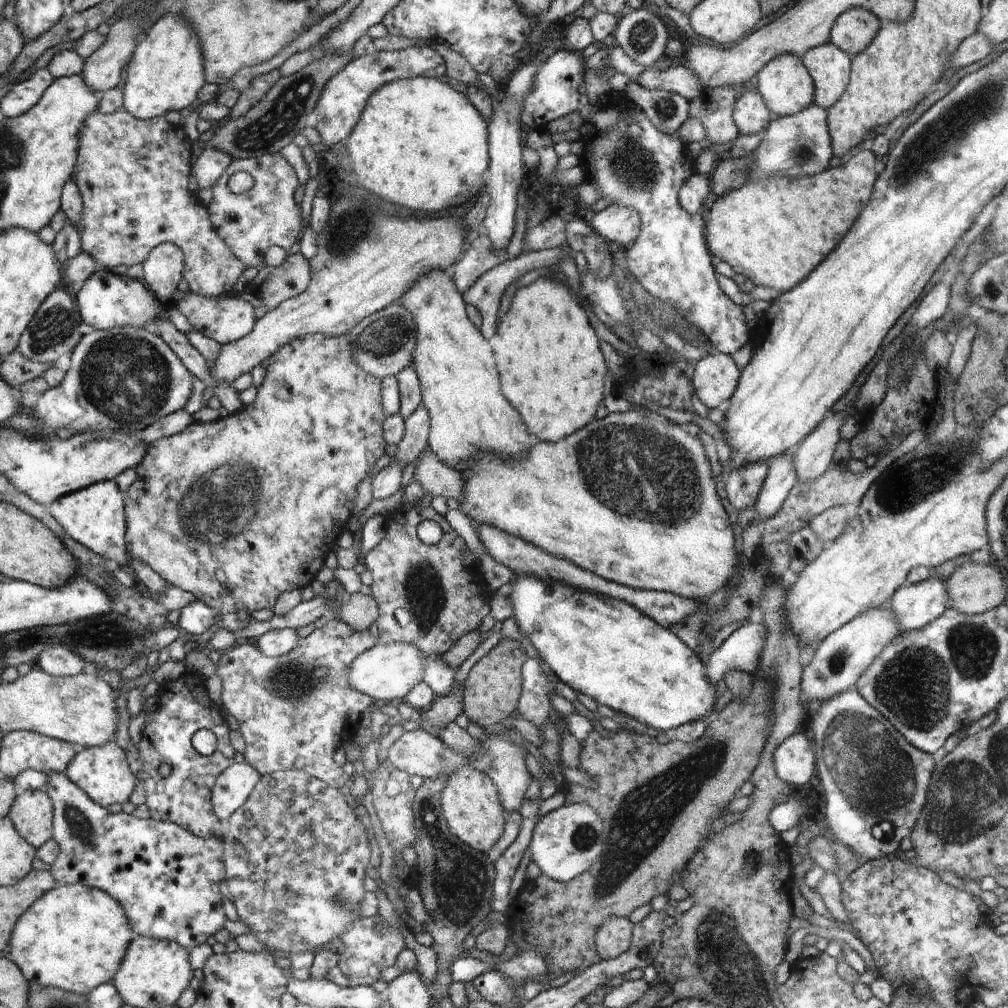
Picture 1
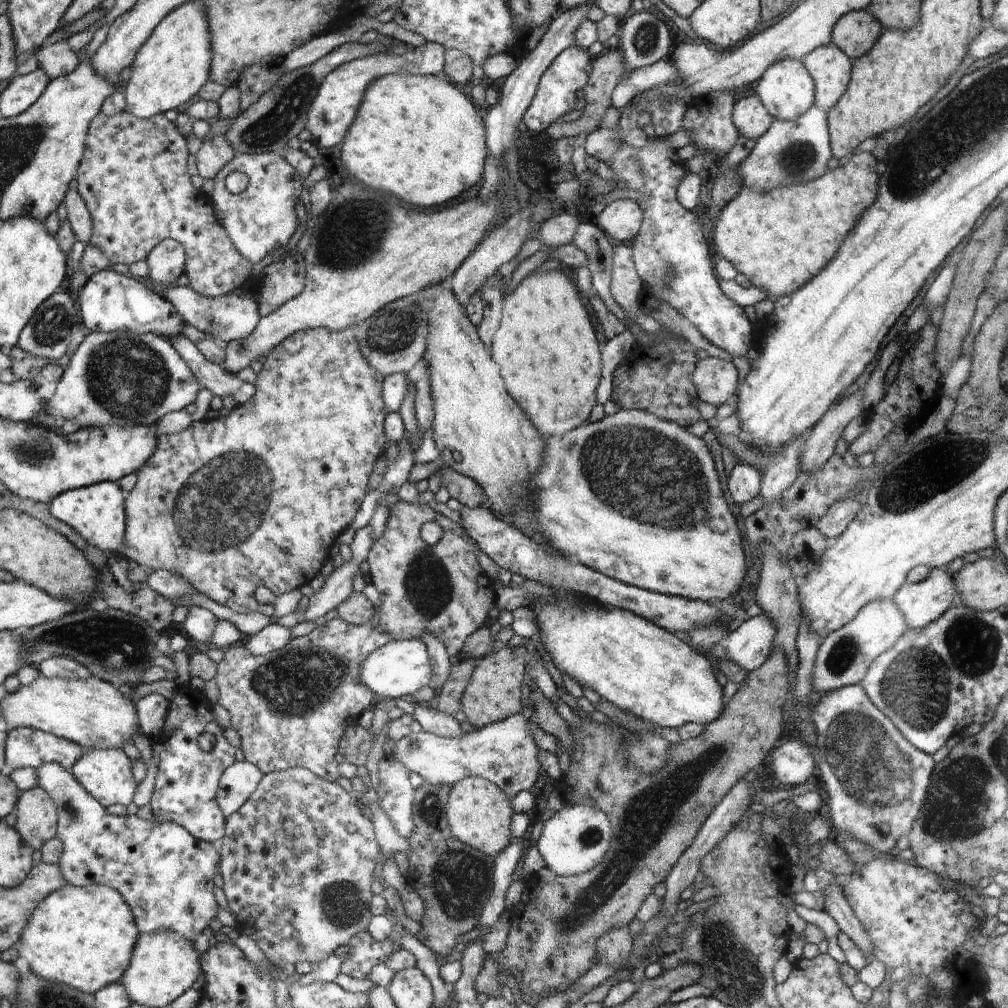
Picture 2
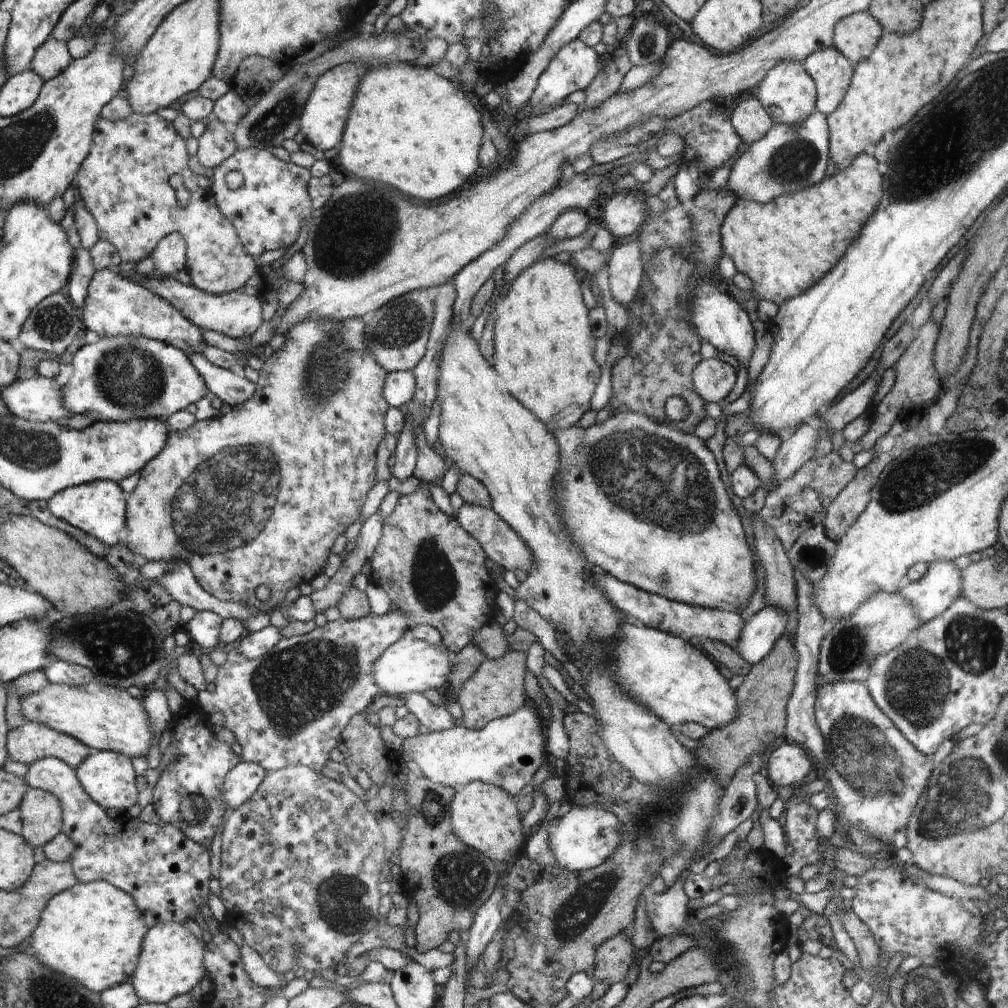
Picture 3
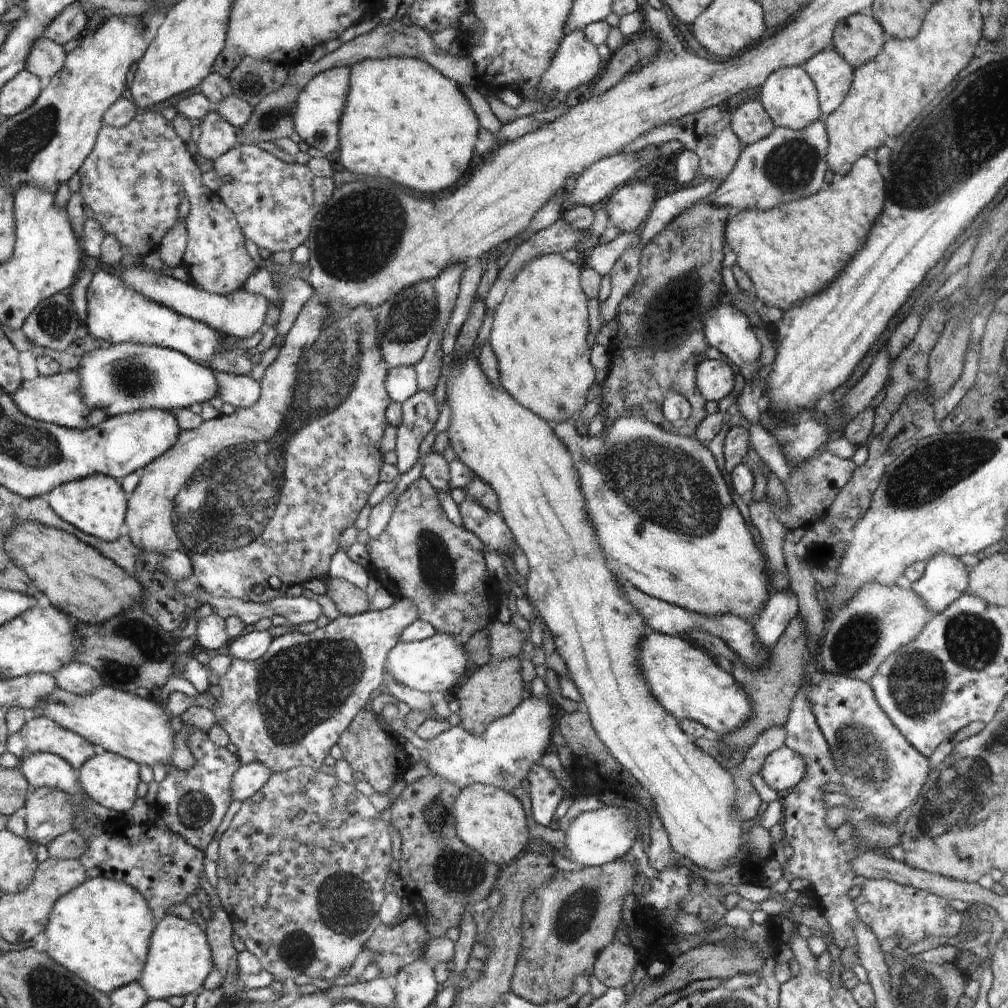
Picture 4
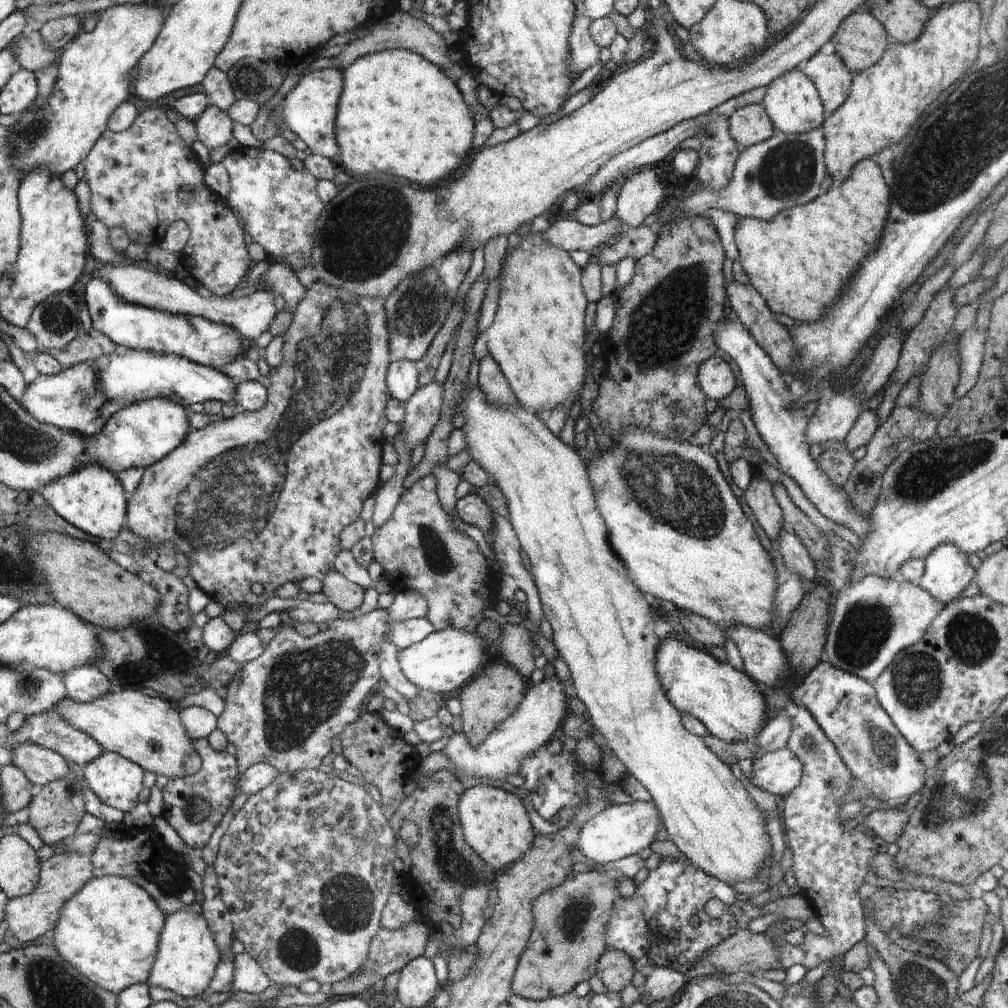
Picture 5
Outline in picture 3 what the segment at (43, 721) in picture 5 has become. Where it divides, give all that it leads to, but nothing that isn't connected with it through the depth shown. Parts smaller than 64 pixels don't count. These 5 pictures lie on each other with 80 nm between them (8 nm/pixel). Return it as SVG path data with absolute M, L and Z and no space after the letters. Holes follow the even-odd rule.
M25 722L8 734L7 752L14 762L26 766L34 764L36 760L52 757L62 760L74 770L92 754L92 750L76 738L36 722Z

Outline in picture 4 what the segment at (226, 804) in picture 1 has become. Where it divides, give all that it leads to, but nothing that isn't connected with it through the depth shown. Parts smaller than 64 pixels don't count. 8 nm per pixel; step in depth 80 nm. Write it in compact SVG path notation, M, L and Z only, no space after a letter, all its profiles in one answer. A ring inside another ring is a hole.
M260 763L242 764L231 783L234 800L244 801L253 796L270 778L272 772Z

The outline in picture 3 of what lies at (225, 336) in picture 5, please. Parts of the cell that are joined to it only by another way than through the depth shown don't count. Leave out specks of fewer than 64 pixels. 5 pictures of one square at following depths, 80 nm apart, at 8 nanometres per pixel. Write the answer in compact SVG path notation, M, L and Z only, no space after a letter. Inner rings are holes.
M108 269L98 270L92 276L81 310L84 328L97 337L146 336L146 338L172 344L185 354L202 353L207 346L202 336L203 330L187 320L170 302L146 290L140 282L132 282Z

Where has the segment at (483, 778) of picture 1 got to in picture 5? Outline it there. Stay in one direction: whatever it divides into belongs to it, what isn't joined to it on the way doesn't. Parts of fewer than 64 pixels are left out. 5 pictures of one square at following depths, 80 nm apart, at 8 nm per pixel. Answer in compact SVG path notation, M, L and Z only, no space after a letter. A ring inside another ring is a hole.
M477 785L463 792L458 808L465 841L496 873L530 852L535 842L534 830L524 804L514 794L494 786Z

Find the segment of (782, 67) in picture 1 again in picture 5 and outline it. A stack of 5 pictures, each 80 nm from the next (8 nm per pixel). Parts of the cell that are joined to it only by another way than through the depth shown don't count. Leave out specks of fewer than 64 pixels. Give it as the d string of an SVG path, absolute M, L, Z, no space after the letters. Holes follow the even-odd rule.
M792 69L773 80L766 88L767 91L762 105L776 131L789 135L807 133L822 128L823 120L826 117L823 102L820 100L814 84L800 70Z

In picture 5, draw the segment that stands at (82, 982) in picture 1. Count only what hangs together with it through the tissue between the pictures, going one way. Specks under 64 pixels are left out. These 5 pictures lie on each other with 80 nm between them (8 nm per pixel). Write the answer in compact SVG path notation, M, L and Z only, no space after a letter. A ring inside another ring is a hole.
M94 876L60 908L60 917L53 930L54 948L64 962L68 962L88 980L96 980L100 988L118 995L132 984L147 983L152 964L156 961L156 952L159 952L165 916L148 892L134 882L116 876Z

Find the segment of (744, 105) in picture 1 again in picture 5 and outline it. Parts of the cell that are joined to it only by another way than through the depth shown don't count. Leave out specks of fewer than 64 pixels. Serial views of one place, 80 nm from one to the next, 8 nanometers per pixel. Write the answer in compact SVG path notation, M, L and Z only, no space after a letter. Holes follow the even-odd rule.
M751 104L738 108L729 116L730 136L738 146L752 146L768 140L776 128L763 105Z

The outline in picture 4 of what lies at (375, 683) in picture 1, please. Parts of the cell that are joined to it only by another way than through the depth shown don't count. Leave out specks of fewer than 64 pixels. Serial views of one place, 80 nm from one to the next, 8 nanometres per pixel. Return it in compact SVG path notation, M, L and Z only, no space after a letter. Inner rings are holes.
M436 633L432 638L422 641L400 641L391 649L387 664L388 674L394 678L394 682L430 694L454 688L458 680L466 674L466 668L470 667L470 657L465 644L460 644L448 634Z

